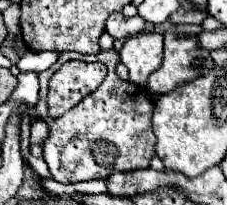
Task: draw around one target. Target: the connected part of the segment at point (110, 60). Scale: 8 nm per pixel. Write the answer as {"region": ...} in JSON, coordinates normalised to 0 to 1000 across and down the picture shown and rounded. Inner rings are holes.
{"region":[[[507,239],[445,249],[436,268],[348,268],[348,259],[260,259],[260,288],[233,327],[172,356],[181,434],[172,493],[154,512],[154,571],[198,590],[216,620],[207,678],[181,698],[189,776],[216,805],[225,863],[260,893],[339,893],[401,873],[471,873],[515,834],[586,834],[656,815],[665,766],[683,756],[683,659],[665,629],[674,561],[674,463],[656,434],[612,434],[612,415],[577,415],[568,395],[524,385],[515,366],[524,259]],[[313,288],[366,298],[463,298],[471,376],[427,424],[427,444],[392,454],[313,532],[278,580],[225,580],[207,561],[207,405],[216,376],[260,346],[260,327]]]}

